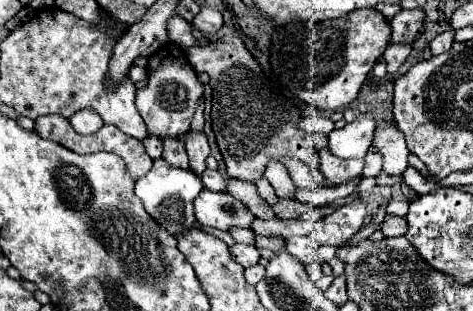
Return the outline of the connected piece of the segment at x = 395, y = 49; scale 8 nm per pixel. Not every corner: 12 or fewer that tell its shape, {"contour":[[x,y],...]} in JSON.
{"contour":[[387,46],[383,58],[387,76],[397,78],[411,46]]}

